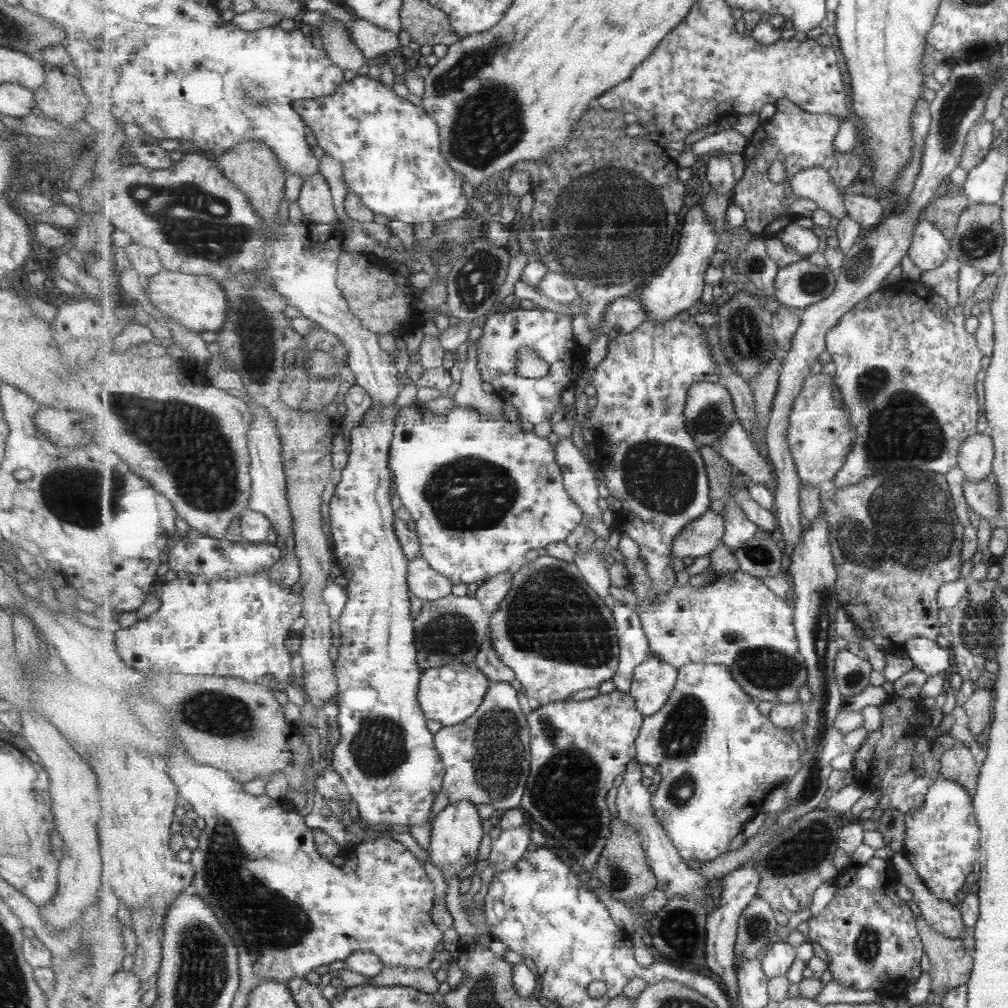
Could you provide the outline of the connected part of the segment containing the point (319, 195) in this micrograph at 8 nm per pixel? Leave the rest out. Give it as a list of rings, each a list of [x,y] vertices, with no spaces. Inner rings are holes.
[[[320,173],[303,182],[297,202],[304,218],[313,223],[331,225],[338,221],[331,188],[329,188],[325,176]]]

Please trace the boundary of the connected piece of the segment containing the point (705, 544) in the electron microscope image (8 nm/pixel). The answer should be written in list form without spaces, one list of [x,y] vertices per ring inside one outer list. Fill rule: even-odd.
[[[706,512],[689,523],[672,544],[673,557],[697,559],[709,556],[719,542],[723,542],[726,531],[724,513]]]

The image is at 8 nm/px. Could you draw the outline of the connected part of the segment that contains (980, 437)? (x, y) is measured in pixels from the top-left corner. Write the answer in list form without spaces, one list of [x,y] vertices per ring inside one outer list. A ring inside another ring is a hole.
[[[973,433],[960,444],[957,466],[967,481],[978,481],[991,472],[994,457],[992,438],[986,433]]]

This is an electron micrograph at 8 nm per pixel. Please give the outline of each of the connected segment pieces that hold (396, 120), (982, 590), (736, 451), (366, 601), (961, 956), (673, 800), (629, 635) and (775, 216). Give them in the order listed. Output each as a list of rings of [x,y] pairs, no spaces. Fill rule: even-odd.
[[[355,76],[337,89],[333,96],[295,102],[296,112],[311,128],[315,143],[324,154],[340,162],[347,190],[355,192],[382,220],[401,221],[410,225],[423,222],[445,222],[471,214],[469,199],[463,190],[464,176],[445,160],[441,152],[440,126],[421,106],[395,94],[381,80]]]
[[[983,579],[980,582],[970,580],[968,590],[959,603],[948,611],[949,634],[953,637],[949,643],[949,653],[953,670],[961,677],[961,685],[955,692],[955,705],[961,707],[976,687],[975,681],[983,672],[983,664],[996,658],[999,651],[999,627],[1003,623],[1003,612],[993,600],[993,587],[995,580]]]
[[[737,415],[727,434],[712,447],[717,449],[723,458],[731,461],[737,470],[748,474],[755,484],[774,486],[774,465],[759,452]]]
[[[391,403],[387,406],[371,407],[362,423],[350,431],[350,452],[347,465],[341,470],[341,480],[335,488],[336,491],[333,500],[329,505],[330,532],[334,539],[333,553],[335,555],[336,564],[342,571],[342,576],[349,581],[349,588],[346,588],[349,602],[339,621],[342,645],[339,647],[339,657],[335,660],[336,675],[338,684],[340,685],[339,696],[337,696],[338,709],[340,711],[335,721],[338,721],[340,741],[332,750],[332,766],[341,776],[342,781],[346,785],[347,793],[351,796],[351,800],[358,809],[360,818],[362,818],[364,822],[367,824],[404,824],[406,827],[410,827],[414,824],[425,824],[431,820],[436,798],[444,788],[443,784],[446,770],[441,760],[440,752],[436,747],[436,737],[428,727],[429,718],[424,714],[418,698],[420,695],[420,680],[423,676],[423,669],[418,663],[418,652],[416,649],[416,618],[413,616],[412,612],[412,596],[410,595],[408,584],[410,560],[405,556],[400,537],[397,536],[395,510],[393,510],[393,504],[391,504],[391,498],[393,498],[394,492],[394,474],[390,466],[390,453],[398,415],[399,410],[395,403]]]
[[[917,912],[915,915],[919,937],[930,964],[930,991],[935,994],[935,1002],[938,1003],[946,988],[968,982],[972,972],[972,955],[965,952],[962,938],[945,938],[935,932],[921,914]]]
[[[691,662],[689,665],[680,668],[676,687],[669,700],[667,700],[665,707],[657,714],[644,719],[641,734],[636,740],[636,751],[636,759],[642,765],[652,766],[662,777],[652,800],[655,816],[671,837],[673,845],[679,850],[679,855],[693,864],[708,863],[725,855],[729,850],[729,844],[733,842],[733,838],[741,836],[741,833],[745,832],[745,824],[751,822],[757,814],[762,812],[763,800],[767,798],[768,794],[778,786],[788,785],[791,779],[800,773],[803,766],[801,748],[793,740],[789,731],[779,728],[776,724],[773,724],[770,717],[761,713],[760,702],[755,701],[753,697],[744,691],[744,688],[741,688],[735,676],[732,675],[732,672],[729,672],[725,665],[703,662]]]
[[[615,598],[608,603],[615,616],[620,641],[620,667],[611,682],[616,685],[615,690],[630,693],[635,669],[653,654],[640,614]]]
[[[782,99],[778,103],[777,109],[778,111],[770,119],[765,120],[757,130],[757,133],[748,141],[748,146],[743,153],[745,161],[744,174],[735,187],[732,200],[733,204],[745,210],[745,226],[749,228],[753,236],[758,236],[759,238],[779,236],[789,224],[798,220],[808,223],[813,216],[813,212],[818,208],[814,200],[803,199],[795,194],[792,178],[796,174],[799,174],[799,172],[805,169],[821,167],[832,174],[834,181],[841,190],[844,187],[849,189],[851,182],[857,178],[857,174],[859,174],[859,170],[861,170],[861,165],[863,164],[859,156],[851,154],[851,152],[839,153],[835,151],[835,147],[833,147],[833,144],[836,143],[836,136],[841,130],[843,118],[834,115],[813,115],[788,99]],[[775,160],[783,164],[786,172],[785,179],[779,183],[772,182],[771,178],[769,178],[769,170],[771,170],[771,164],[773,164]]]

